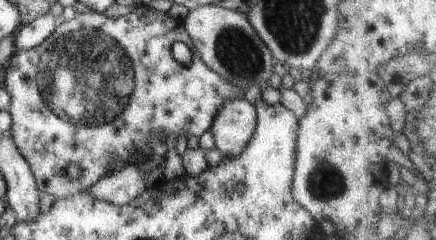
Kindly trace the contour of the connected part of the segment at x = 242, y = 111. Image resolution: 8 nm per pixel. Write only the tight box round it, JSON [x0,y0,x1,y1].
[210,99,257,158]

